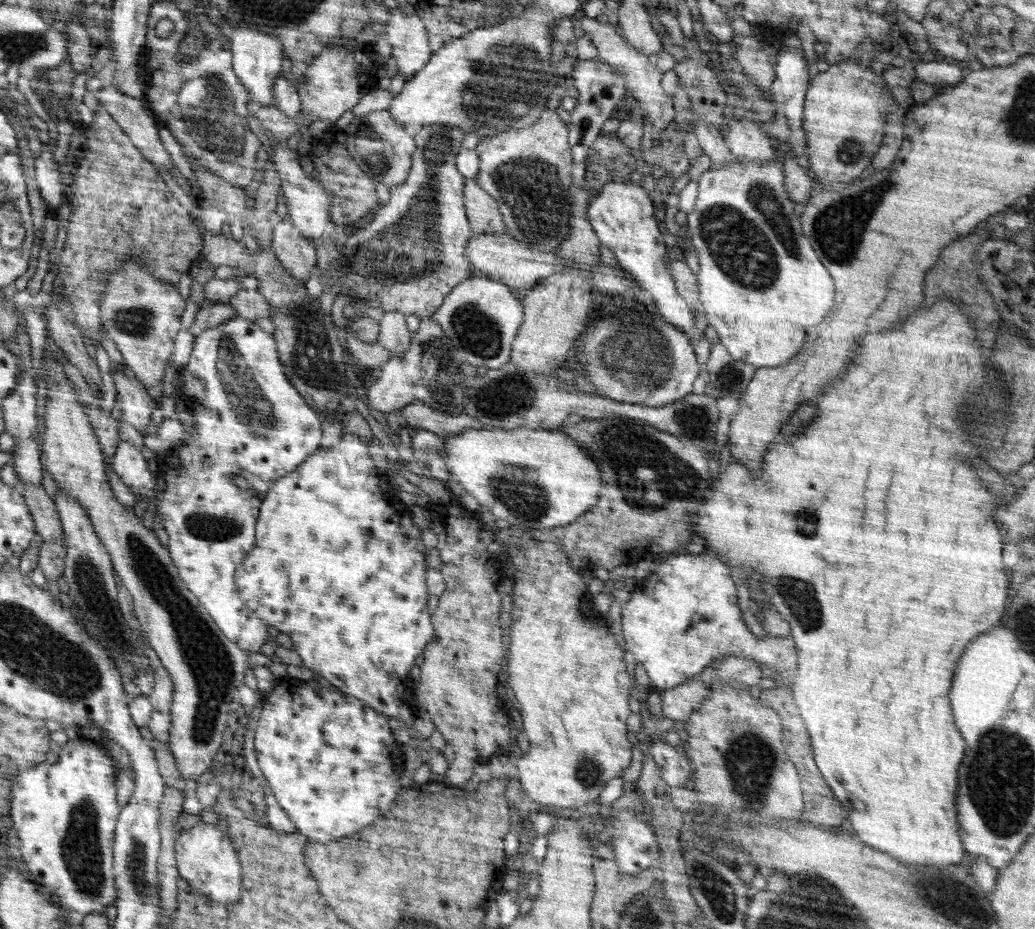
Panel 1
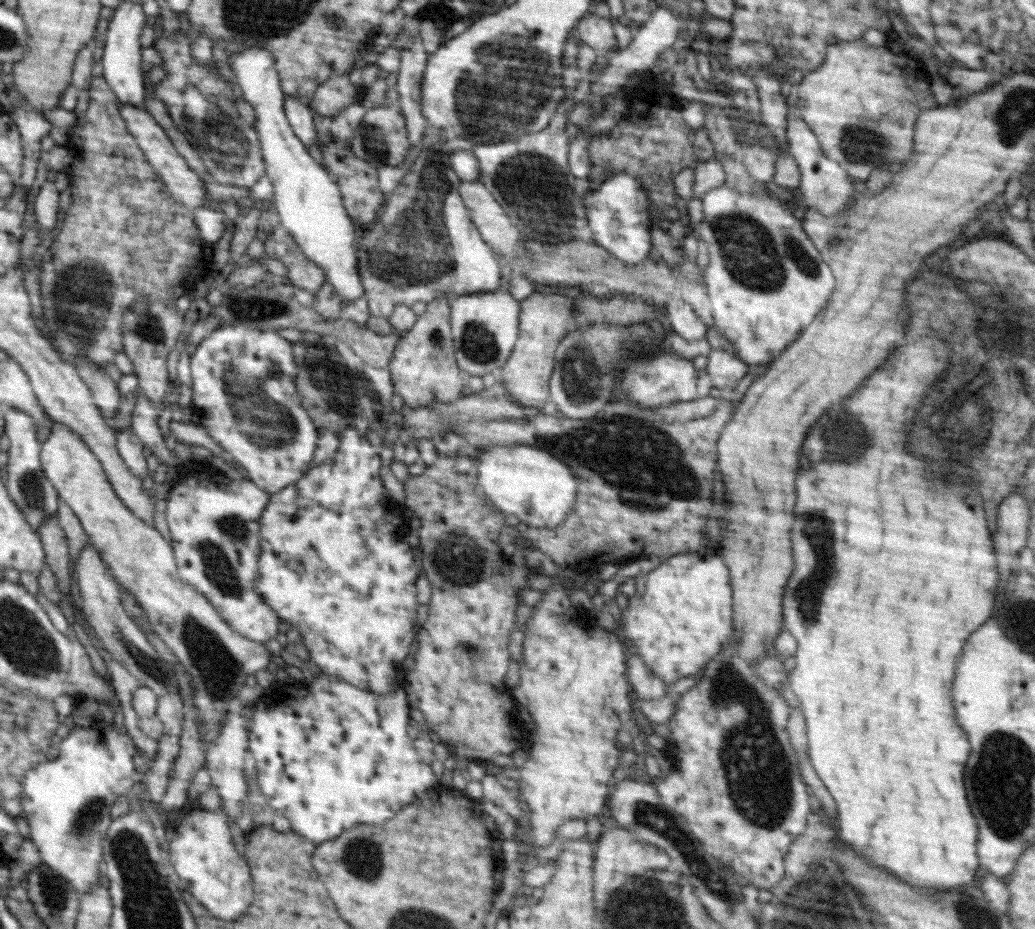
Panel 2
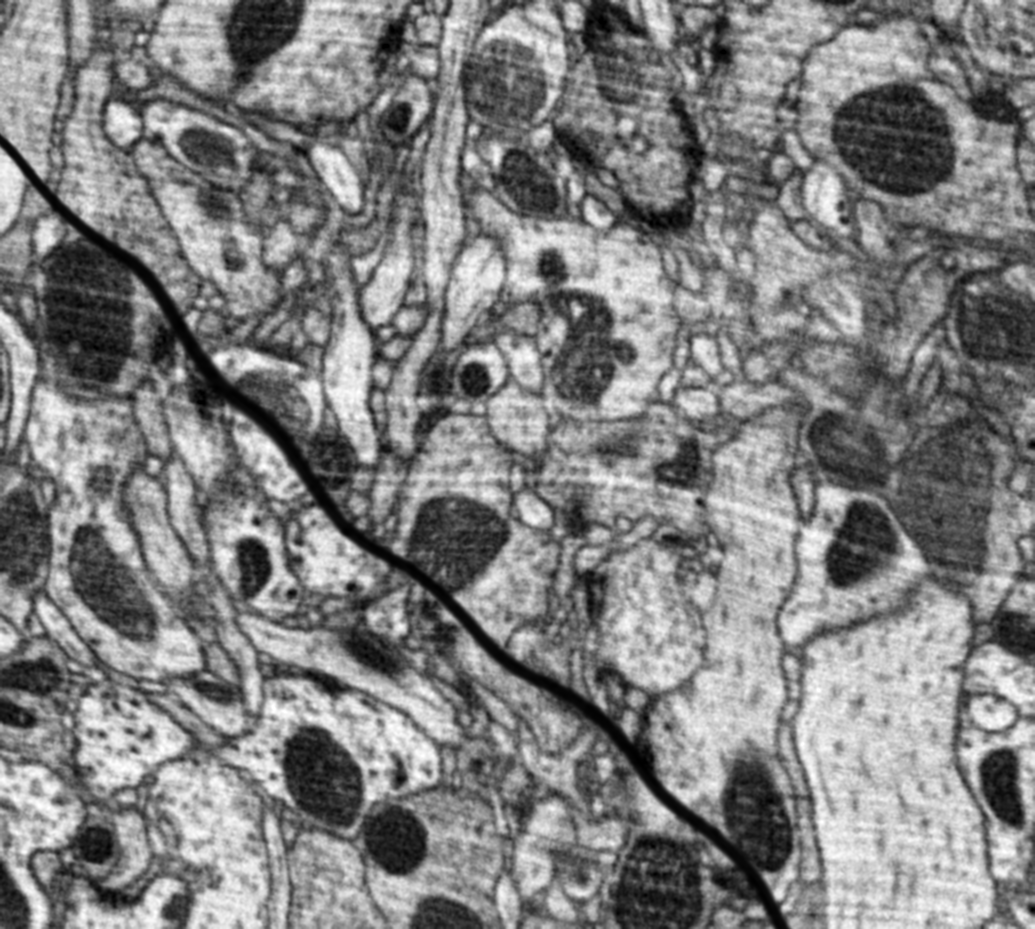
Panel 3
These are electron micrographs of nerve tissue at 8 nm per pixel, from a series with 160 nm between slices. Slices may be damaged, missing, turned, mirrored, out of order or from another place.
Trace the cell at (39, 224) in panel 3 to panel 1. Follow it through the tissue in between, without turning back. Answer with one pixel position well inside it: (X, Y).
(48, 174)

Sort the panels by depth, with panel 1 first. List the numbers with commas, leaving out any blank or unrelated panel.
1, 2, 3

